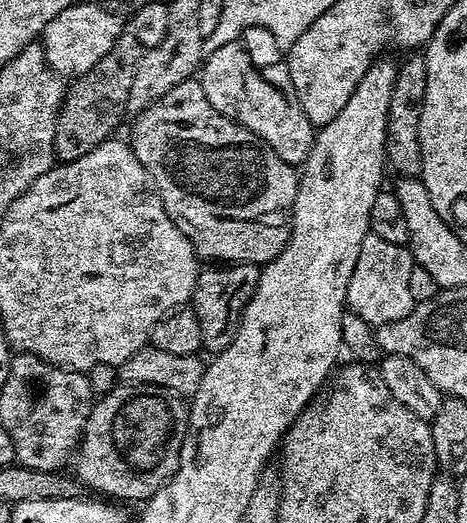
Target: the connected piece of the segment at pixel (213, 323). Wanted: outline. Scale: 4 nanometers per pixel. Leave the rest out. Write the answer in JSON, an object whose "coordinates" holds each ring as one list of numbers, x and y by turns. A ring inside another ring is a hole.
{"coordinates":[[242,262,207,267,200,271,195,283,193,311,201,326,203,348,211,351,211,354,218,354,229,346,229,342,233,342,233,338,237,334,239,319,243,317,243,311,246,310,247,304,255,292,260,269,256,265]]}

